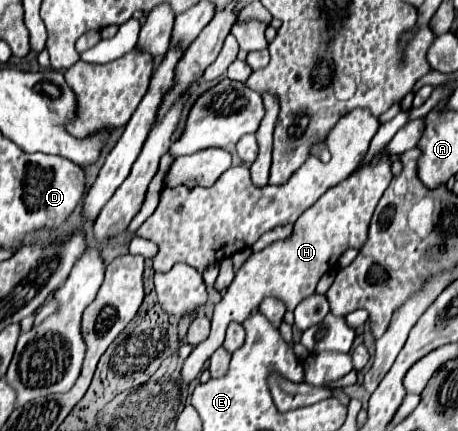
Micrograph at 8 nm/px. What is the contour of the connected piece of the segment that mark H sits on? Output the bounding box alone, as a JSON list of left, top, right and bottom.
[182,154,392,382]

